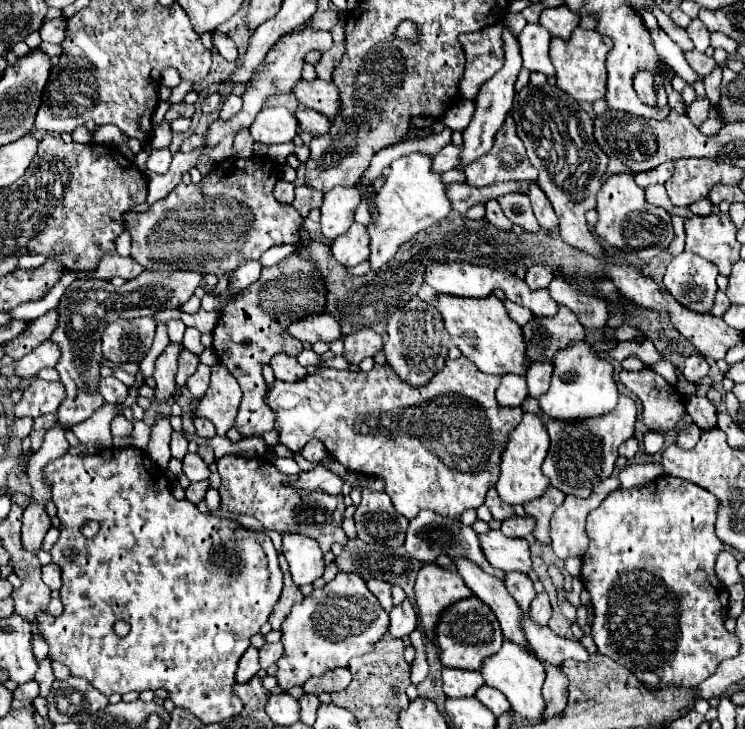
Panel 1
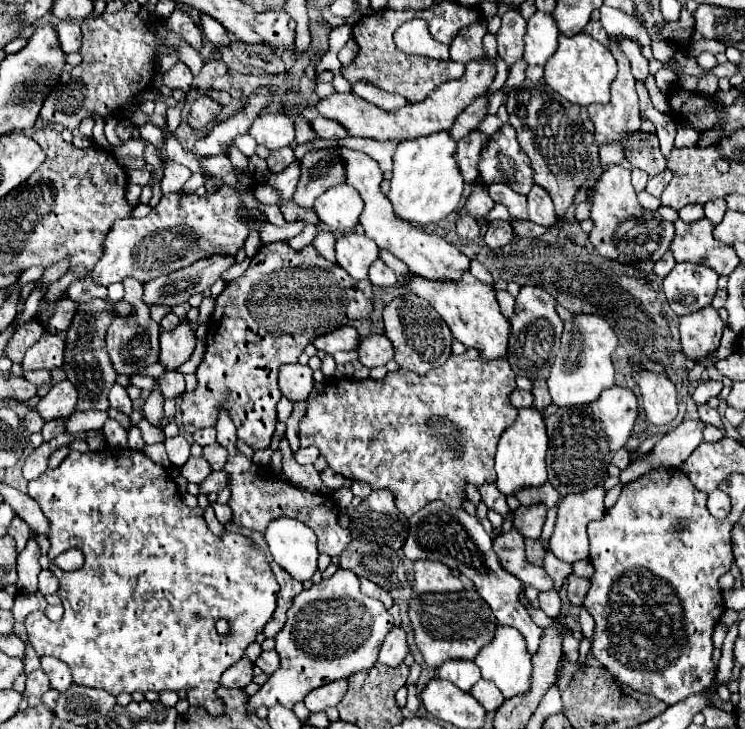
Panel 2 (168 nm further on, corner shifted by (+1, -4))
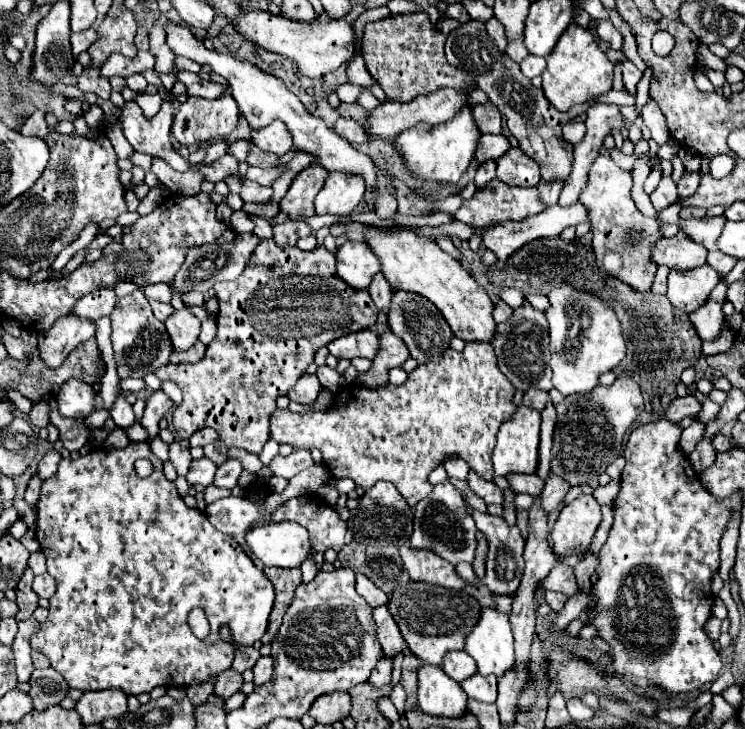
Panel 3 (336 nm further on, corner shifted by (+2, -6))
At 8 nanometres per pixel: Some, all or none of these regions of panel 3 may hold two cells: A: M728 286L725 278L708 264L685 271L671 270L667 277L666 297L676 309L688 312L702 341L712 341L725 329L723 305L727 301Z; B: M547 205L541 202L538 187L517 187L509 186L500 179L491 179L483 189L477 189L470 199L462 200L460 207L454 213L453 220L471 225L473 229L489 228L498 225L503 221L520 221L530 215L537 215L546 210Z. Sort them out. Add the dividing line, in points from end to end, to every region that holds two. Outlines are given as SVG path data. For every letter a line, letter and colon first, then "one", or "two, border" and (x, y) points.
A: two, border (722, 277), (717, 281), (705, 301), (689, 314)
B: one

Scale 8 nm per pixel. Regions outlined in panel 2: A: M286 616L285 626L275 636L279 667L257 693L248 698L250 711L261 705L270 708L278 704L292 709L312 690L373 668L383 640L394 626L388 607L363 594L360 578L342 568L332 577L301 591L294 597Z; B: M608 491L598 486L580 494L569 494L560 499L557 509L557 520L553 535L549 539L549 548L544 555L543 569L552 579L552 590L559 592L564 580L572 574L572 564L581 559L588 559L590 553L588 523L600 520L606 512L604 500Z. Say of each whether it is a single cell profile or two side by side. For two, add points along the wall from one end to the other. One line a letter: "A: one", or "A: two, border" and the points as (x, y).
A: one
B: two, border (547, 549), (558, 558), (571, 564)

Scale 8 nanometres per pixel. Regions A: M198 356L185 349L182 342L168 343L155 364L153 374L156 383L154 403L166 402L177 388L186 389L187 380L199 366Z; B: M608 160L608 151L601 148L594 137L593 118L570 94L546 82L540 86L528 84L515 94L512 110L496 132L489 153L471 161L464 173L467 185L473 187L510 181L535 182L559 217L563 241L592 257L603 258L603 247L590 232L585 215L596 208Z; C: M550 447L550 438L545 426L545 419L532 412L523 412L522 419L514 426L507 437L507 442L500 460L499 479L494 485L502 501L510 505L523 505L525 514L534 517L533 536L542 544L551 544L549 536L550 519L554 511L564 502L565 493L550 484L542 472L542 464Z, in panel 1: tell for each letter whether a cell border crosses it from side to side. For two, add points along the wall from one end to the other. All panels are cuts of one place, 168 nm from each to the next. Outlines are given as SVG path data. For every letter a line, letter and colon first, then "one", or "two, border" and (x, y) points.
A: two, border (184, 347), (177, 358), (177, 368), (174, 374), (174, 383), (177, 387)
B: two, border (510, 113), (527, 159), (536, 169), (535, 182)
C: two, border (550, 484), (540, 496), (528, 500), (523, 505)

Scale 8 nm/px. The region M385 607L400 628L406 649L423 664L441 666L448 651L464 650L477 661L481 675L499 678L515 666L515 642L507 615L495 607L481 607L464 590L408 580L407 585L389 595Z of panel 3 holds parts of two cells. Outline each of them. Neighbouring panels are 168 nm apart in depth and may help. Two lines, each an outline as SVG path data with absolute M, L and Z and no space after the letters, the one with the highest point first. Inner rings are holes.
M413 580L392 592L385 607L400 628L406 649L429 666L441 666L448 651L464 649L467 634L475 628L481 609L480 603L464 590Z
M481 607L475 628L467 634L464 651L477 661L477 672L481 675L502 677L515 666L515 642L507 615L495 607Z

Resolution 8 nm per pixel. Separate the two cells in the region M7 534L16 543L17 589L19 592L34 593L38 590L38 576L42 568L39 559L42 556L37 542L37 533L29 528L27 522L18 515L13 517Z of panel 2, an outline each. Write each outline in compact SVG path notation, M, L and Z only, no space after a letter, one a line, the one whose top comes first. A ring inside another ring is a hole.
M18 515L13 517L8 530L7 534L13 537L16 543L16 553L21 553L26 546L27 540L30 539L30 528L27 525L27 522L24 519L21 519Z
M30 530L30 539L21 553L18 553L17 568L17 589L19 592L34 593L38 590L38 576L42 568L39 566L39 559L42 556L37 542L37 533Z

